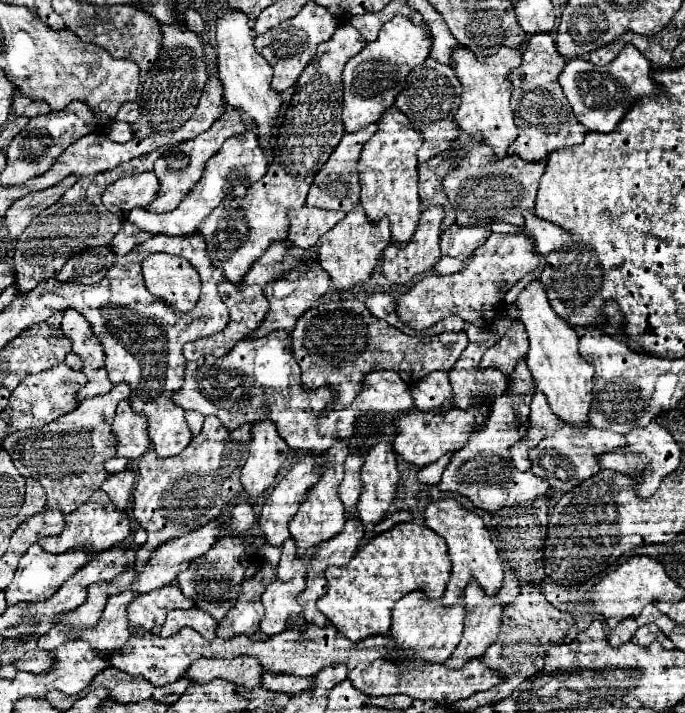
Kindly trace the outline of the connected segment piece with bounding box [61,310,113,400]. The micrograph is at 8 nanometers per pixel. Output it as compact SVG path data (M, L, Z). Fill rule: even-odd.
M65 310L61 330L73 342L73 352L81 356L83 374L89 378L89 384L77 394L77 398L85 400L85 398L107 394L113 388L113 384L107 378L105 352L97 336L91 332L87 320L75 310Z

